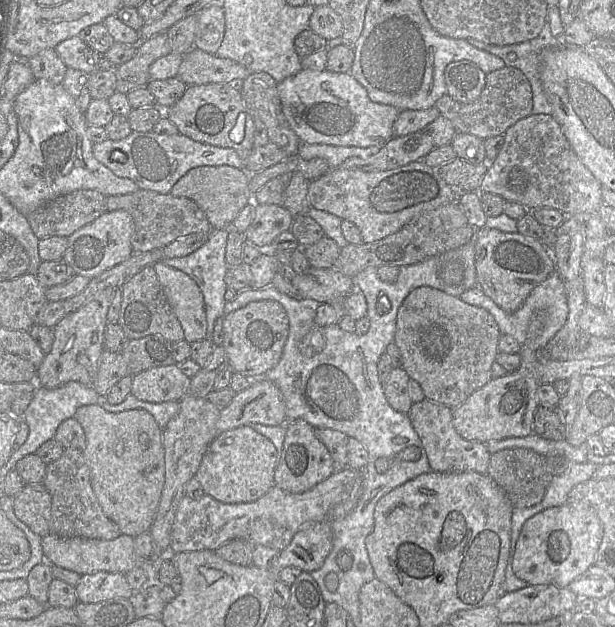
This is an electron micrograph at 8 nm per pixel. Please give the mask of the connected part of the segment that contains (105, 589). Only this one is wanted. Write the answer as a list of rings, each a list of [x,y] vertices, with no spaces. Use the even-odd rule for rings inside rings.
[[[109,572],[82,575],[75,591],[78,603],[99,603],[114,598],[131,599],[135,593],[126,574]]]

